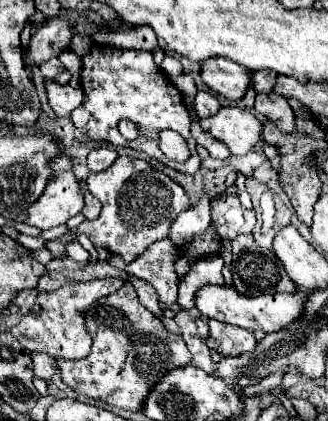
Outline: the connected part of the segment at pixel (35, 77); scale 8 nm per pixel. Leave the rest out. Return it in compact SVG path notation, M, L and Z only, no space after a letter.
M31 66L29 69L32 74L32 80L36 87L42 110L43 112L45 112L45 114L47 114L47 116L49 116L49 118L51 118L51 120L54 120L56 118L56 115L49 106L45 85L44 85L45 79L40 71L40 68L39 66Z

